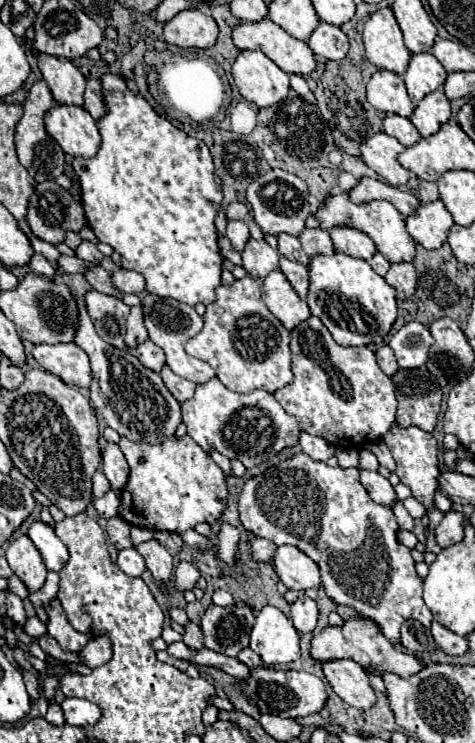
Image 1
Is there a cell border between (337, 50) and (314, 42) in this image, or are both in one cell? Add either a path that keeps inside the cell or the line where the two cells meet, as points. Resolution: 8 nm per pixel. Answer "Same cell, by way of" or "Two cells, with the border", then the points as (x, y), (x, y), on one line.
Same cell, by way of (326, 51)

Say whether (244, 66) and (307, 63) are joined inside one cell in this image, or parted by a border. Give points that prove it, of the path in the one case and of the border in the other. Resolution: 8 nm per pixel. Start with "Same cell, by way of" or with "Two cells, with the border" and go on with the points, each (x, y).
Two cells, with the border (240, 51), (260, 50), (265, 56), (273, 60), (281, 70), (290, 75)

